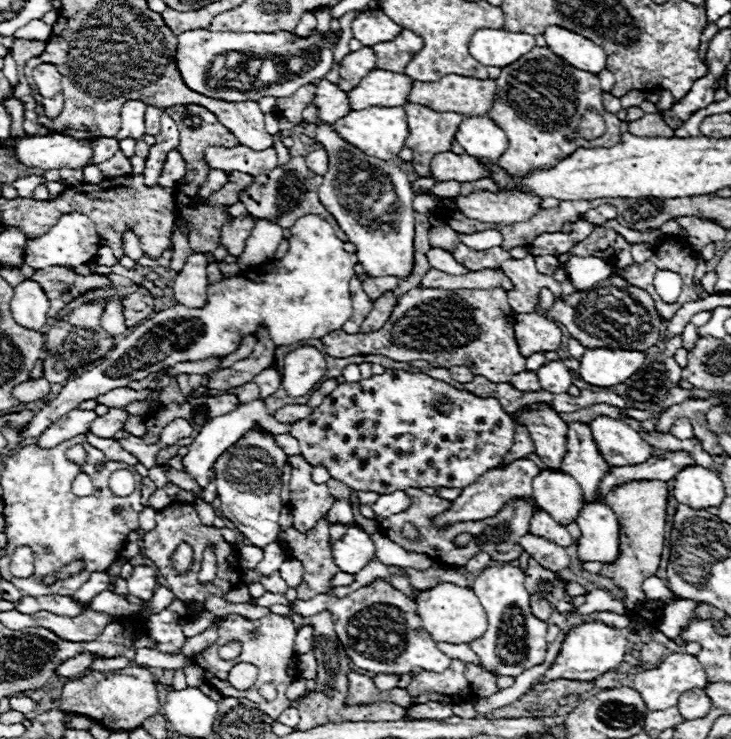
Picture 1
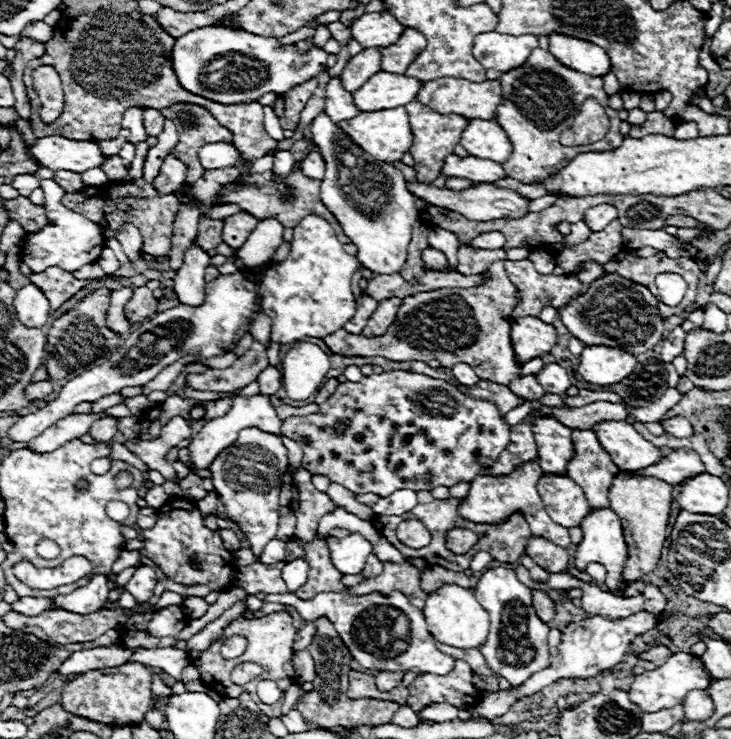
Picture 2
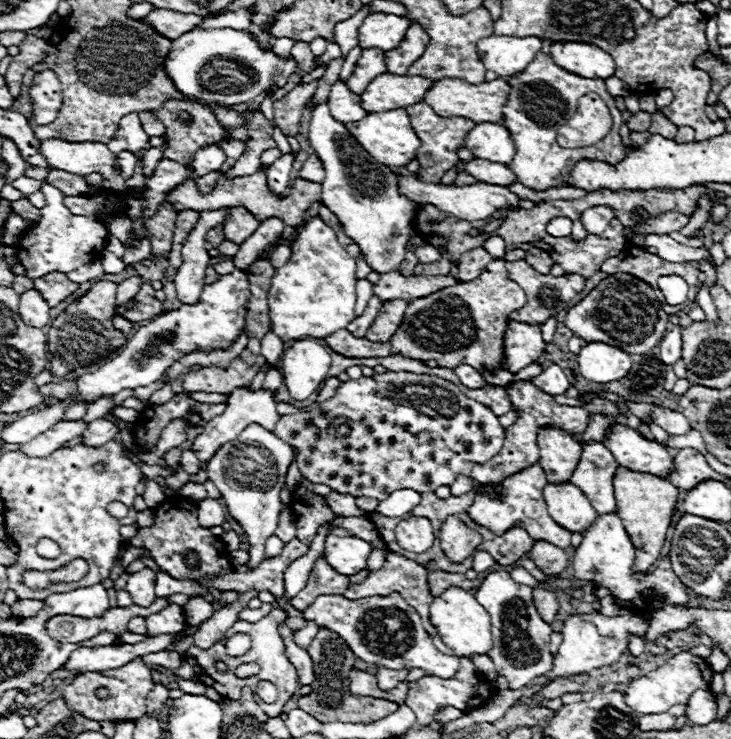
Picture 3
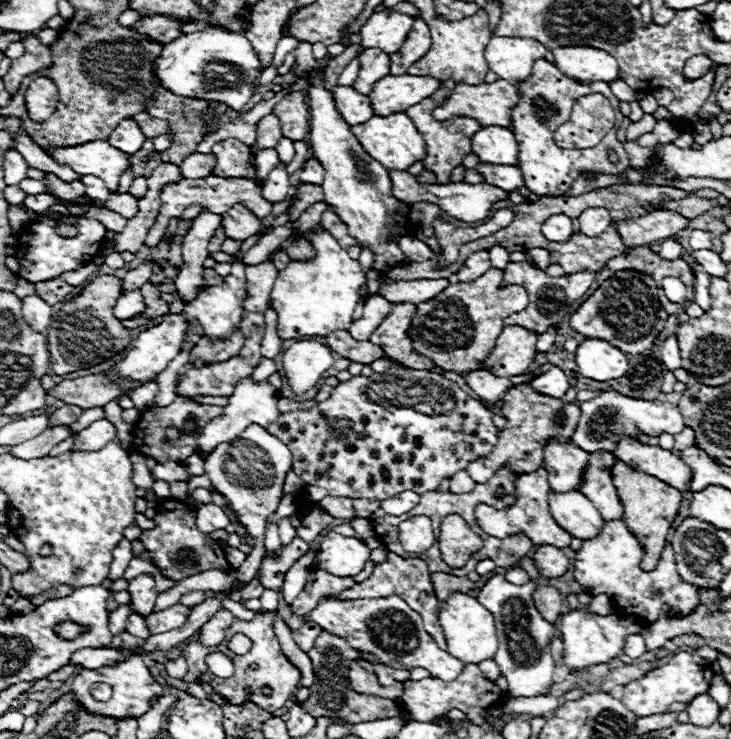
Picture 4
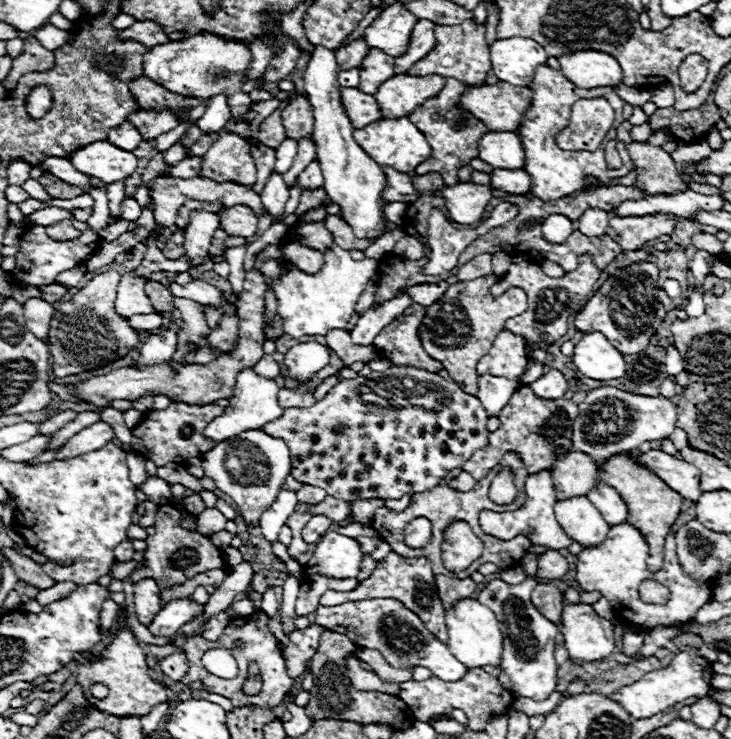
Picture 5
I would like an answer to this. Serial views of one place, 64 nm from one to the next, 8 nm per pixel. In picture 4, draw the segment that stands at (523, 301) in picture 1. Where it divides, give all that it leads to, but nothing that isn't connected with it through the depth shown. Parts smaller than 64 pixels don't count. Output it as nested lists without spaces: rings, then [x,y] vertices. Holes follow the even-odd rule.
[[[510,262],[504,270],[504,282],[522,286],[528,292],[530,302],[528,302],[526,310],[508,316],[506,326],[508,324],[520,324],[522,328],[528,328],[536,334],[542,334],[550,324],[556,326],[564,316],[570,316],[576,310],[570,306],[578,306],[576,302],[586,294],[592,280],[594,280],[594,272],[576,272],[576,274],[564,274],[560,278],[552,278],[552,276],[544,274],[542,270],[538,270],[530,262]]]

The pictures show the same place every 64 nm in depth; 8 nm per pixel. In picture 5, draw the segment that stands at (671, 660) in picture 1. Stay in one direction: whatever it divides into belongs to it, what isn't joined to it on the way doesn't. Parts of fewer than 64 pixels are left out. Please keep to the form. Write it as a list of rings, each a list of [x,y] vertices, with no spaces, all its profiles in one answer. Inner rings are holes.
[[[678,652],[672,658],[670,666],[660,668],[660,670],[652,670],[652,672],[644,674],[638,682],[620,688],[618,692],[614,692],[614,700],[622,708],[626,708],[630,716],[634,716],[634,718],[648,718],[648,716],[664,712],[668,706],[672,706],[676,702],[682,702],[686,698],[706,696],[708,690],[712,688],[710,686],[712,674],[714,674],[712,672],[712,664],[706,662],[704,658],[700,658],[700,656],[692,658],[690,652]]]

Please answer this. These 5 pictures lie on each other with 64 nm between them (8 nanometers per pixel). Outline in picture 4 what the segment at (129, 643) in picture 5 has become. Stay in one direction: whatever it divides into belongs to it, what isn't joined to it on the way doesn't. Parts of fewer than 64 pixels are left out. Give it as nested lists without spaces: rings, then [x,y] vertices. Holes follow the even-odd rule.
[[[140,654],[130,656],[126,662],[122,664],[114,664],[114,666],[104,666],[100,670],[84,670],[74,678],[70,692],[74,694],[74,698],[84,706],[86,712],[96,714],[96,716],[108,716],[108,718],[138,718],[142,714],[146,714],[150,710],[150,698],[154,694],[164,694],[162,686],[150,676],[150,670],[146,668],[146,664],[142,662]],[[96,682],[104,682],[108,686],[112,686],[112,698],[108,702],[98,702],[92,698],[90,688]]]

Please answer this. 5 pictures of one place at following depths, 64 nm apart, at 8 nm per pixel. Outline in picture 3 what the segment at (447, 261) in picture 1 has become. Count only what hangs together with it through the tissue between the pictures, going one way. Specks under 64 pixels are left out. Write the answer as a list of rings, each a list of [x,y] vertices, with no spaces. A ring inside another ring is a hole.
[[[430,244],[418,246],[418,248],[416,248],[416,256],[418,256],[418,260],[424,262],[424,264],[432,264],[432,262],[438,262],[438,260],[440,260],[440,252],[438,252],[434,246],[430,246]]]

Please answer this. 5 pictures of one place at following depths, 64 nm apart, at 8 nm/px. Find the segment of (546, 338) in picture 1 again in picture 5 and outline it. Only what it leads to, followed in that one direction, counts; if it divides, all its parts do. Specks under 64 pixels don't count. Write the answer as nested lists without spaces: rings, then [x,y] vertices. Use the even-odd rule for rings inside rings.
[[[502,330],[500,336],[496,336],[488,356],[484,356],[484,360],[480,360],[480,364],[476,366],[476,372],[516,380],[526,372],[528,364],[530,358],[526,350],[526,340],[512,334],[510,330]]]

